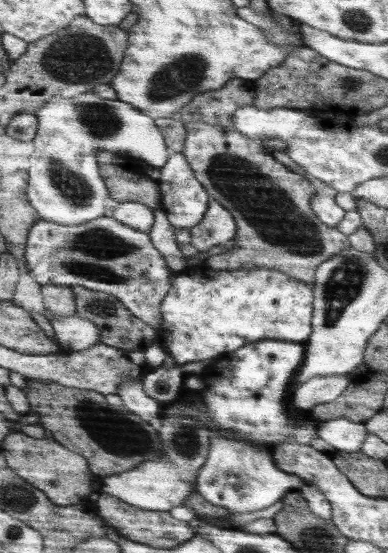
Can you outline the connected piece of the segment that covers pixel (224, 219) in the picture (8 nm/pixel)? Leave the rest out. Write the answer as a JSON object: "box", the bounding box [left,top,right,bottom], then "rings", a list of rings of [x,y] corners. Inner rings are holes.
{"box":[188,199,237,253],"rings":[[[210,199],[203,220],[188,232],[191,245],[200,252],[207,253],[214,245],[233,240],[237,233],[237,226],[231,213],[223,209],[223,205],[218,201]]]}

